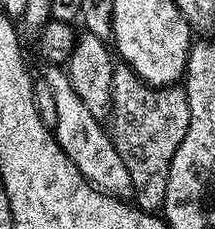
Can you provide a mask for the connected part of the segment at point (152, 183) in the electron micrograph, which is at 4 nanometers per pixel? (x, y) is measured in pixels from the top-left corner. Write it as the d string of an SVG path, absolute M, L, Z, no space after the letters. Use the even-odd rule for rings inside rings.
M126 68L123 71L123 74L121 71L117 75L116 85L110 89L108 133L120 160L124 160L124 168L128 168L128 176L134 185L133 201L142 210L158 212L168 192L168 168L172 168L172 156L176 156L176 148L180 148L180 140L184 140L184 132L188 132L188 96L181 85L148 86L135 76L133 70Z

